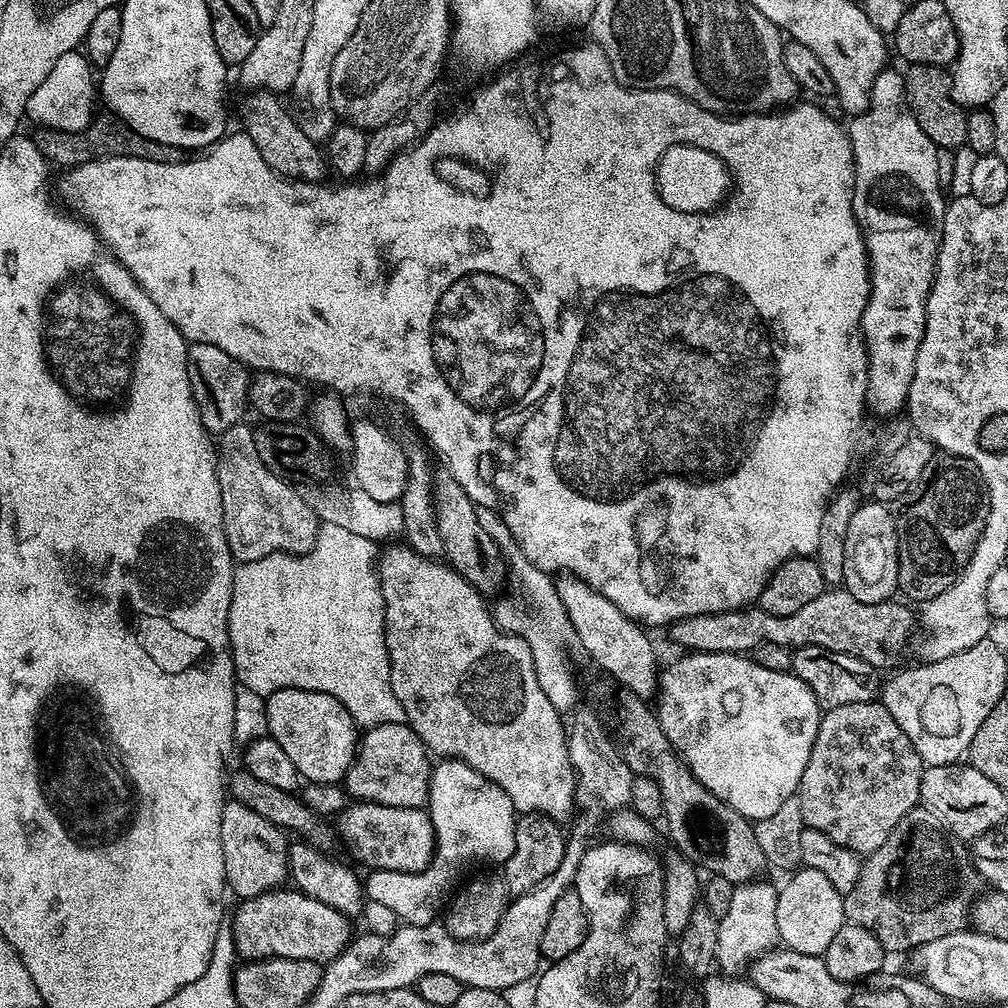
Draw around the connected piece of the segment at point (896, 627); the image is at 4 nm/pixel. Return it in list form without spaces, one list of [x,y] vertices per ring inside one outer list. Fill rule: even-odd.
[[[825,590],[818,598],[814,598],[814,602],[802,606],[802,610],[797,610],[794,614],[779,616],[770,614],[759,606],[749,606],[729,612],[694,614],[667,625],[666,632],[680,650],[688,652],[750,654],[754,646],[762,646],[762,642],[793,650],[802,646],[822,646],[838,654],[862,658],[862,662],[878,670],[895,669],[895,664],[904,656],[904,647],[912,636],[912,627],[917,627],[918,624],[917,617],[907,608],[907,603],[896,603],[867,604],[858,602],[858,598],[854,598],[854,594],[847,590]]]

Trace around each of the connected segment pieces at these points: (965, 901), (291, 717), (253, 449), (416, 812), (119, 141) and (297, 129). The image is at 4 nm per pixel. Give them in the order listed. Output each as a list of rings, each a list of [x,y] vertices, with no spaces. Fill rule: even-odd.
[[[917,806],[905,814],[894,830],[890,830],[890,838],[886,838],[878,850],[867,853],[860,865],[858,882],[854,882],[849,892],[843,893],[844,919],[849,924],[870,930],[870,934],[882,942],[885,953],[911,953],[926,942],[934,942],[934,938],[946,938],[946,934],[965,931],[970,924],[973,903],[981,892],[982,881],[969,849],[947,832],[928,808]]]
[[[297,688],[278,690],[266,701],[267,735],[278,742],[282,750],[286,750],[286,758],[298,766],[301,777],[314,784],[341,783],[358,747],[358,726],[354,718],[350,718],[346,706],[342,706],[342,702],[330,694]]]
[[[241,422],[219,433],[216,473],[222,494],[222,514],[233,561],[245,564],[275,552],[303,556],[315,546],[321,521],[315,508],[287,484],[283,475],[271,472],[258,456],[253,425]]]
[[[372,800],[349,803],[338,817],[338,836],[362,863],[368,868],[381,868],[384,874],[402,872],[423,872],[436,855],[436,831],[424,808],[403,808],[376,804]]]
[[[107,110],[93,115],[92,121],[77,132],[63,132],[62,130],[41,127],[37,127],[35,131],[34,139],[38,150],[44,155],[44,159],[52,166],[61,164],[61,169],[64,170],[74,168],[78,164],[85,164],[102,156],[147,158],[163,164],[179,164],[186,156],[183,148],[166,146],[165,144],[142,138],[142,134],[138,134],[138,130],[130,130],[130,126],[126,126],[126,122],[122,122],[122,118],[118,118],[113,112]]]
[[[252,90],[240,104],[240,120],[243,131],[258,146],[258,154],[279,176],[287,176],[290,180],[310,180],[320,182],[325,179],[324,171],[330,165],[322,151],[321,145],[312,140],[304,132],[303,123],[292,117],[292,112],[283,104],[281,97],[274,92]]]

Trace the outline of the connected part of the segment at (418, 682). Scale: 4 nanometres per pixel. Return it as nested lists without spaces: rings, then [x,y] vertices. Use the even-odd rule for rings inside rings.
[[[392,542],[385,548],[388,549],[385,552],[383,549],[378,556],[378,571],[384,598],[386,650],[390,658],[390,682],[394,686],[394,694],[397,695],[398,702],[402,702],[402,710],[406,710],[406,723],[415,730],[429,753],[436,755],[437,752],[437,757],[466,762],[487,780],[494,782],[502,790],[506,790],[506,796],[510,798],[517,813],[548,816],[551,820],[564,822],[564,819],[571,814],[576,800],[578,801],[576,771],[570,762],[568,753],[566,724],[560,721],[563,720],[562,713],[554,706],[550,706],[550,698],[546,698],[546,694],[542,694],[542,686],[538,686],[538,674],[534,670],[534,658],[530,646],[521,636],[513,636],[511,632],[504,632],[497,626],[496,617],[489,601],[473,584],[466,582],[466,578],[462,578],[462,574],[453,570],[451,564],[418,554],[404,542]]]

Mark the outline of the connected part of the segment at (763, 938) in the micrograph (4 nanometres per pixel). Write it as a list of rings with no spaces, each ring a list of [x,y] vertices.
[[[764,882],[735,885],[730,907],[726,909],[724,916],[719,917],[716,964],[725,977],[736,978],[747,973],[758,957],[765,956],[777,947],[780,939],[777,925],[777,885],[760,883]]]

